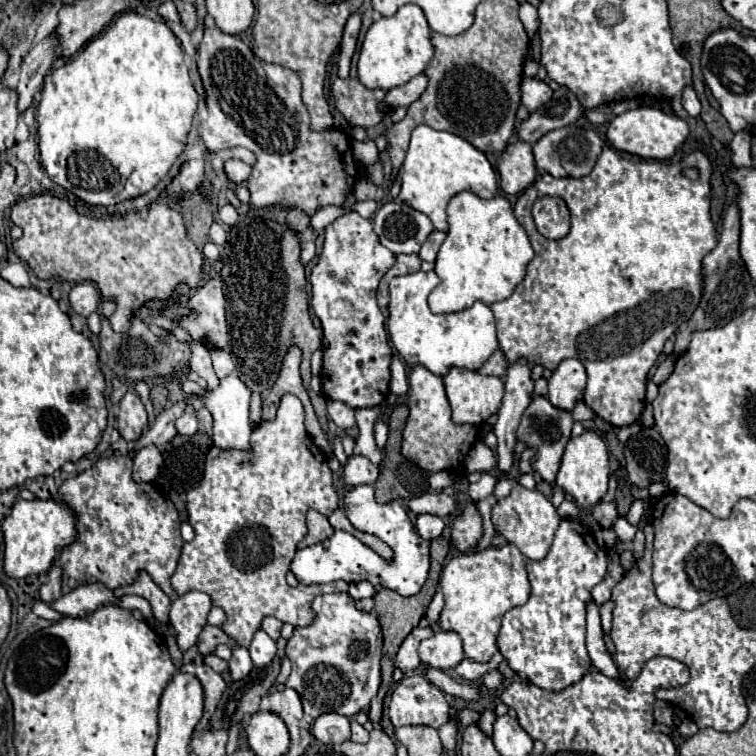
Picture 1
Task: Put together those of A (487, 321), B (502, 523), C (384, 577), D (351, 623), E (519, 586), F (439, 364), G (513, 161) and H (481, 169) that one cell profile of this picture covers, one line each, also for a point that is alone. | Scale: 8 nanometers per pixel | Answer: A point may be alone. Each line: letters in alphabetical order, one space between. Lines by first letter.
A F
B
C
D
E
G
H

